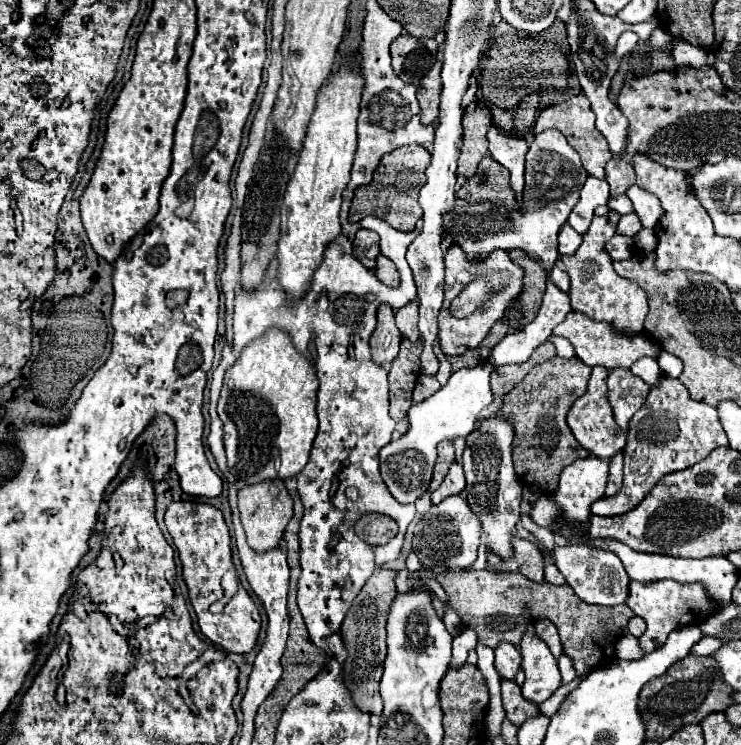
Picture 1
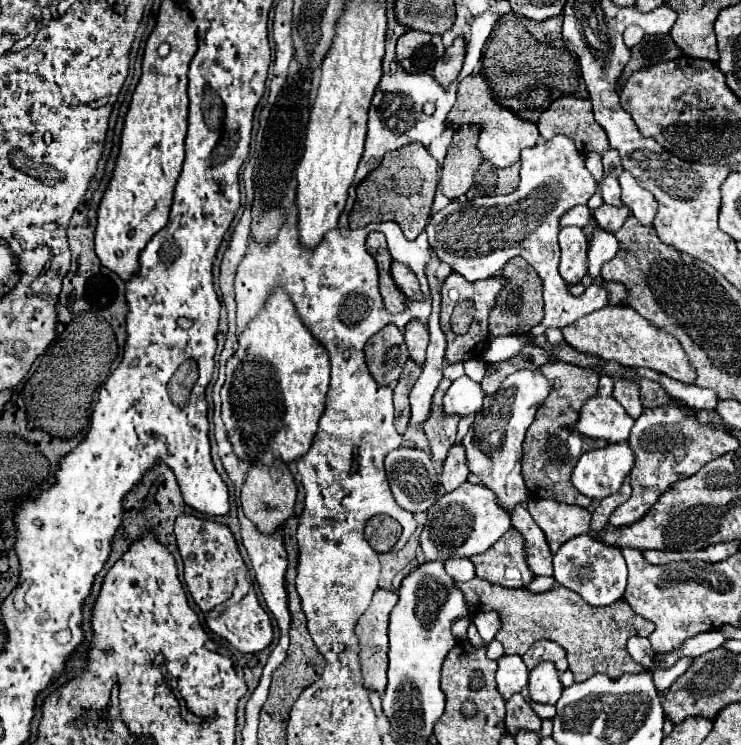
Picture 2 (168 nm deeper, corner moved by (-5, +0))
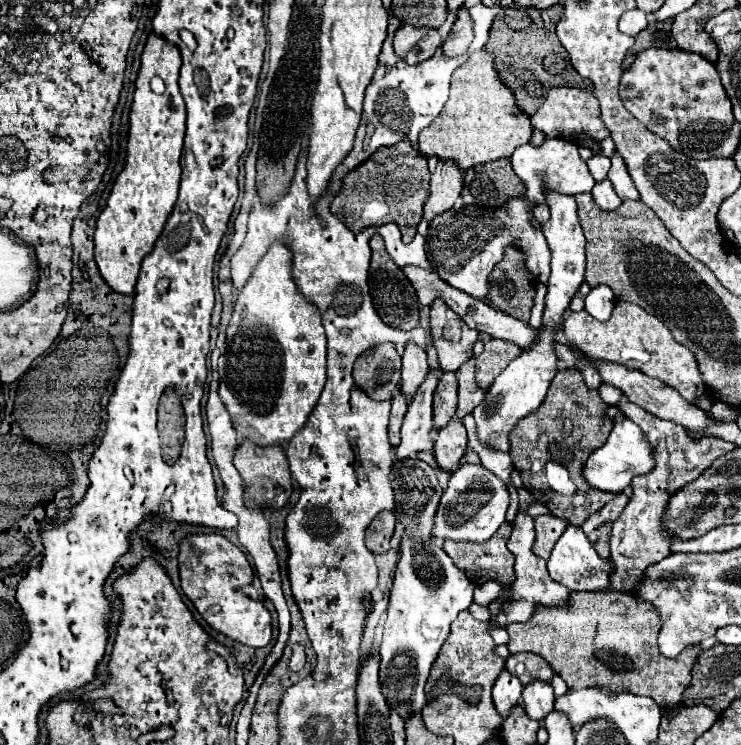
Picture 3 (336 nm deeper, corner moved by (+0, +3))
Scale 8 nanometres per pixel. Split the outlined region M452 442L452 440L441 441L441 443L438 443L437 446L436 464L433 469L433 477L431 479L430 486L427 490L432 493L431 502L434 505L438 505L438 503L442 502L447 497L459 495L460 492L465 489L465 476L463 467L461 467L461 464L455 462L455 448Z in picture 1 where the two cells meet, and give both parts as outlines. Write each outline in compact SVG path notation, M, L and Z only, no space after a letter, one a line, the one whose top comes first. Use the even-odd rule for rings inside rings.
M445 440L438 443L437 458L435 467L433 469L433 477L427 490L430 493L433 493L436 491L436 489L438 489L438 486L442 484L442 480L444 480L444 476L446 475L447 471L449 471L450 466L452 466L455 462L455 448L452 442L452 440Z
M454 462L442 480L442 484L432 493L432 504L438 505L447 497L459 495L465 489L465 476L461 464Z

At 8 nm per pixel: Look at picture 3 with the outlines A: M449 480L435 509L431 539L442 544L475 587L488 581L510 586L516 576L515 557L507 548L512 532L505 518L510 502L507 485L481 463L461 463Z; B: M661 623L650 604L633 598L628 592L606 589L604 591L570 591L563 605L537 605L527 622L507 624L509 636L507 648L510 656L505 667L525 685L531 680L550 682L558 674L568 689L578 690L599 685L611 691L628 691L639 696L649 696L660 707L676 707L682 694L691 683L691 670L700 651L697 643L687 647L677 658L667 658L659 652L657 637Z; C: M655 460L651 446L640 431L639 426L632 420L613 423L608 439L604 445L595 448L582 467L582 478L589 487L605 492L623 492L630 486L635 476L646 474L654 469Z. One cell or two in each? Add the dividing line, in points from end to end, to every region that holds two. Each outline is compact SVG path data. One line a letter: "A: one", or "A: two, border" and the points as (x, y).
A: two, border (506, 522), (484, 542), (458, 542), (447, 539), (441, 543)
B: two, border (511, 655), (520, 651), (538, 653), (555, 673)
C: one

